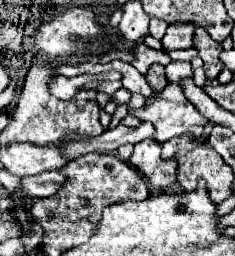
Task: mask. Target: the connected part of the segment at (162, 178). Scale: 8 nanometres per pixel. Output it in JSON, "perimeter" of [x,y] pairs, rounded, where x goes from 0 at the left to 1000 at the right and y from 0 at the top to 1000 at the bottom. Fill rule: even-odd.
{"perimeter":[[[647,539],[570,570],[553,641],[596,664],[596,680],[638,711],[655,742],[706,742],[749,711],[749,625],[689,625],[681,570]]]}

